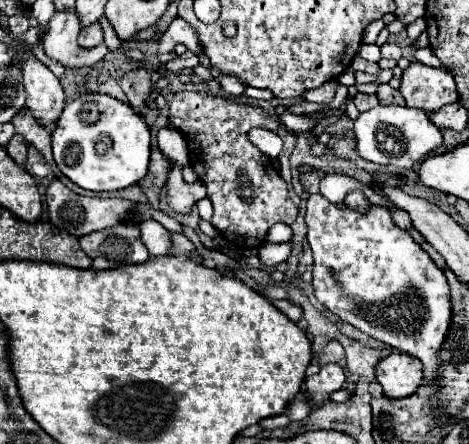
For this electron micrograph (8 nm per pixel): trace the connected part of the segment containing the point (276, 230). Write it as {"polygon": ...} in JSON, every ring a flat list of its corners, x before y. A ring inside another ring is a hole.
{"polygon":[[275,224,269,232,267,232,267,242,273,242,273,244,281,244,281,242,289,242,291,238,291,228,287,224]]}

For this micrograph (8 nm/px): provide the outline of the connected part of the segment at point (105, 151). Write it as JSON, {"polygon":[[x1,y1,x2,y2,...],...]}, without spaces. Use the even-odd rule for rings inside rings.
{"polygon":[[83,94,71,100,55,130,53,156,57,168,85,190,121,190,137,184,149,166,151,134,147,124,131,106,107,94]]}

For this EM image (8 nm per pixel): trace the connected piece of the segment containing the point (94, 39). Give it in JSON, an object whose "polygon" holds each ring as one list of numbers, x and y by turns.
{"polygon":[[99,22,93,24,91,28,83,28,81,30,81,34,79,34,79,46,81,48,93,48,99,42,103,42,103,32,101,32]]}

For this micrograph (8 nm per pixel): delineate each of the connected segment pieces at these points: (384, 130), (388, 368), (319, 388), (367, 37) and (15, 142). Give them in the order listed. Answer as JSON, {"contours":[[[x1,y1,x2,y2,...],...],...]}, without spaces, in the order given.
{"contours":[[[375,106,367,112,361,112,355,120,355,138,357,138,357,152,361,158,397,166,397,168,413,168,415,164,423,162,431,152,435,152,443,144,443,136,439,128,427,118,427,114,419,108,407,106]],[[393,352,377,364,375,376,387,398,405,398,423,384,423,364,413,356]],[[325,364,321,366,319,374,309,376,305,380,305,390,307,396,311,396,313,402,313,410,319,408,319,404,323,404,323,400,329,400,329,396,339,390,345,382,345,372,339,364]],[[375,20,375,22,371,22,367,28,365,28,365,32,363,32,363,42,365,44,375,44,375,40,377,40,377,36,379,36,379,32,385,28,385,22,383,20]],[[15,134,15,136,9,140,9,144,5,146,5,150,7,150,7,154,9,154,17,164,23,164,25,158,27,158,25,140,23,140,23,136,19,136,19,134]]]}

